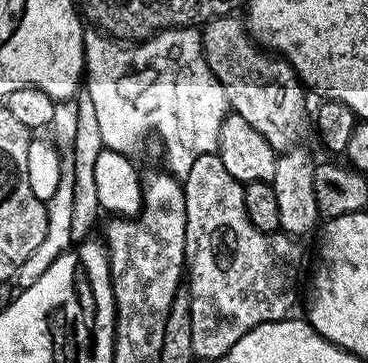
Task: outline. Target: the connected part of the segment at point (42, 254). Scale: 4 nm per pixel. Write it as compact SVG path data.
M75 98L55 102L54 117L50 126L51 132L54 131L56 150L59 153L60 161L60 180L54 192L54 196L45 205L47 207L47 227L46 236L38 245L37 250L26 259L18 274L18 285L20 289L30 287L39 276L46 271L54 259L67 252L73 241L71 239L72 224L72 202L74 196L74 140L77 130L78 105Z

